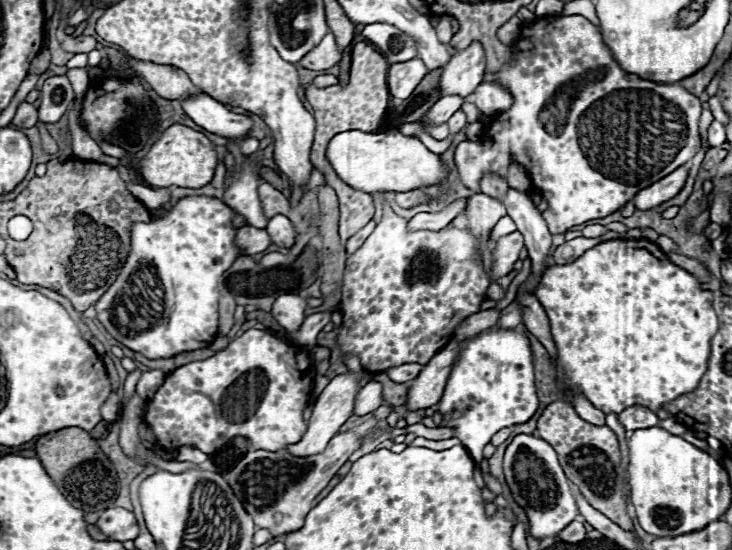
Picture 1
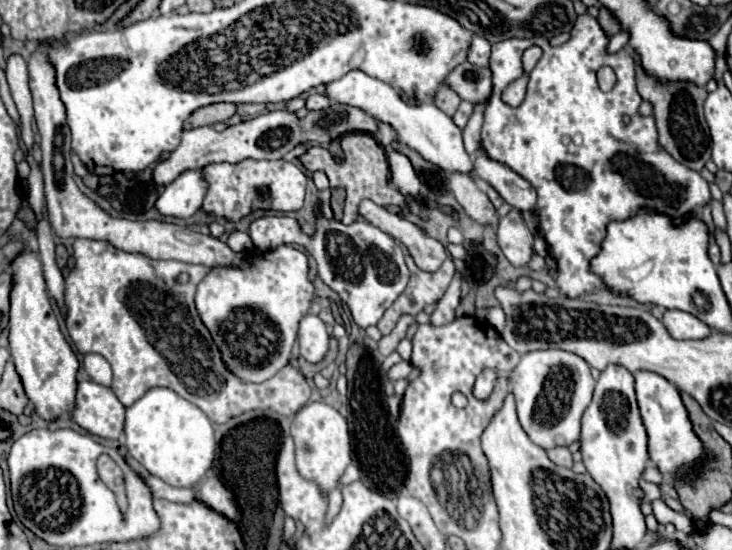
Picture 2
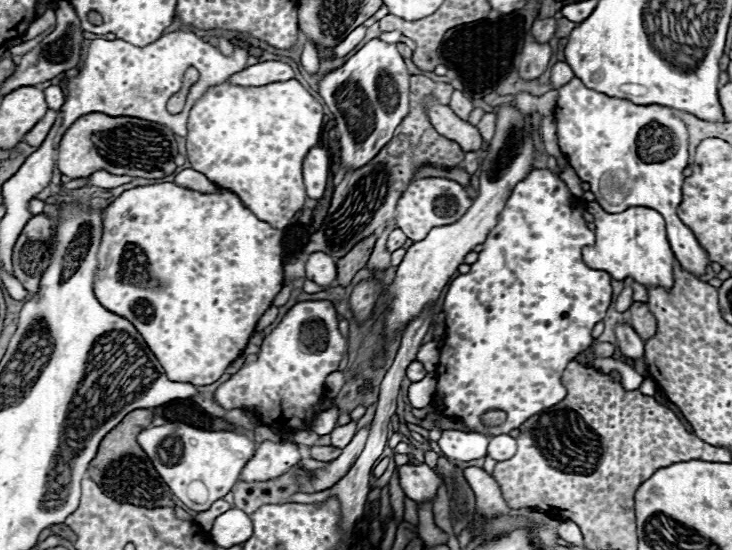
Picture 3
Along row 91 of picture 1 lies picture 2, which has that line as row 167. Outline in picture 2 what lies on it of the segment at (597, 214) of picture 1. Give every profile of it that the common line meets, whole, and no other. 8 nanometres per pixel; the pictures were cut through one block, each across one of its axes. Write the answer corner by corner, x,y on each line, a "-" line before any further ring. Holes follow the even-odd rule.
582,14
576,18
574,28
570,30
570,40
562,46
550,46
544,38
512,38
510,42
494,44
490,56
494,90
484,112
482,150
488,158
506,164
536,188
540,232
550,246
550,254
558,262
558,286
564,296
582,296
602,288
598,278
590,274
588,264
590,258
600,250
600,242
606,234
606,222
614,218
628,218
638,208
658,210
680,222
690,212
698,212
710,200
708,182
698,172
682,166
680,162
674,162
674,158
670,158
670,154
658,146
654,118
644,118
638,114
642,98
636,92
636,70
630,50
622,48
618,54
606,54
606,46
608,38
604,36
598,20
-
522,46
540,46
542,58
530,72
526,100
518,108
510,108
502,102
500,96
502,90
520,76
-
602,66
610,66
616,72
616,84
610,92
602,92
596,82
596,72
-
624,116
632,118
630,124
622,122

